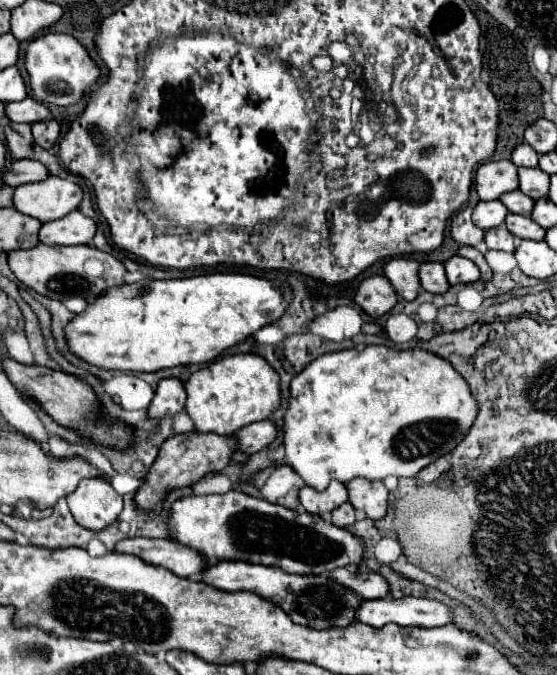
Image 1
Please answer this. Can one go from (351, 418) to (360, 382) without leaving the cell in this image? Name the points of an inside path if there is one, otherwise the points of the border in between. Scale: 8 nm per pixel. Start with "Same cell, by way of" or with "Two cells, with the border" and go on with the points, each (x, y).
Same cell, by way of (354, 400)

